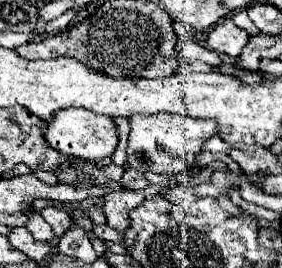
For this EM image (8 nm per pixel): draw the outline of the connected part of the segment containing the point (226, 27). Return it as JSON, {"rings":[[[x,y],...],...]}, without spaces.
{"rings":[[[225,18],[221,24],[217,24],[217,26],[209,32],[207,44],[209,44],[215,52],[219,52],[221,56],[225,56],[225,58],[229,58],[229,60],[235,60],[235,58],[239,58],[239,54],[243,52],[247,40],[249,40],[247,32],[241,30],[241,28],[237,28],[231,18]]]}

